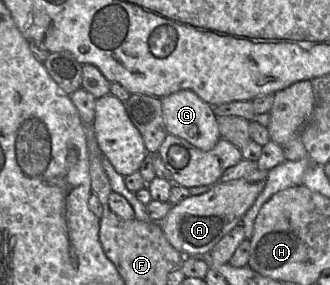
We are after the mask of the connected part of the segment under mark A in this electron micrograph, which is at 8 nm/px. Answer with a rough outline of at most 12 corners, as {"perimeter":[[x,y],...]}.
{"perimeter":[[256,169],[171,207],[159,226],[184,257],[207,256],[265,187]]}

